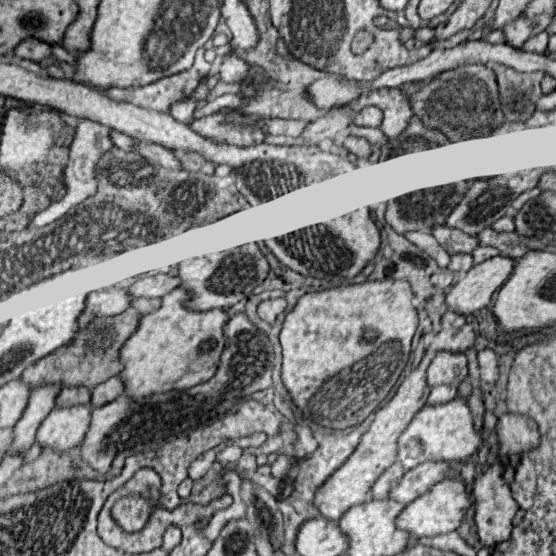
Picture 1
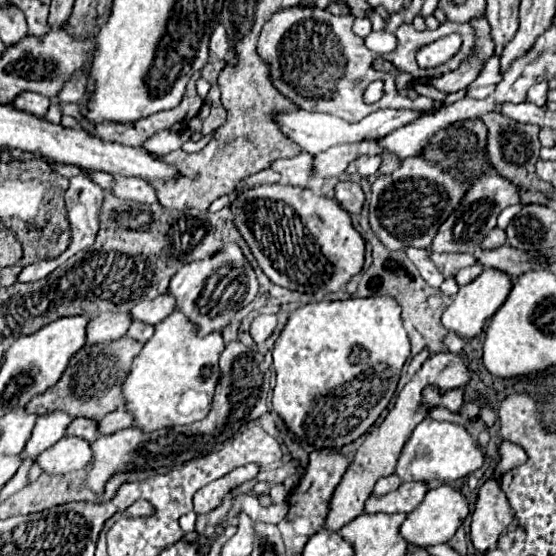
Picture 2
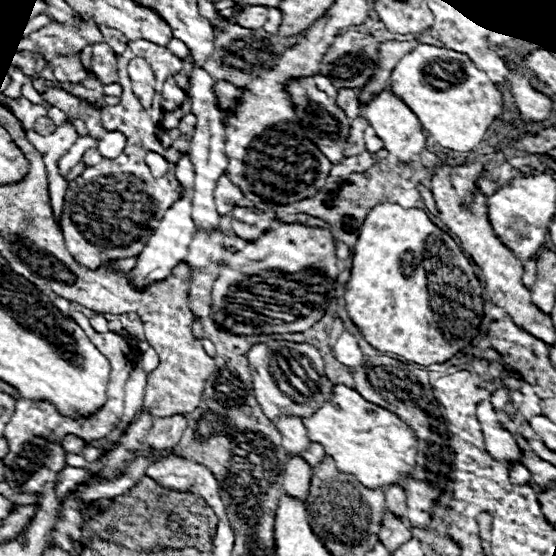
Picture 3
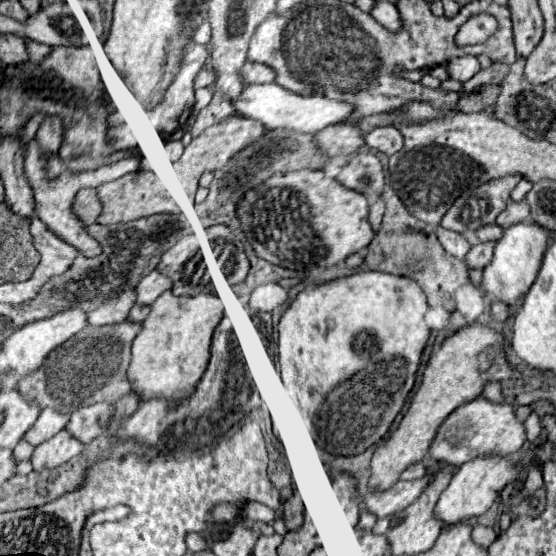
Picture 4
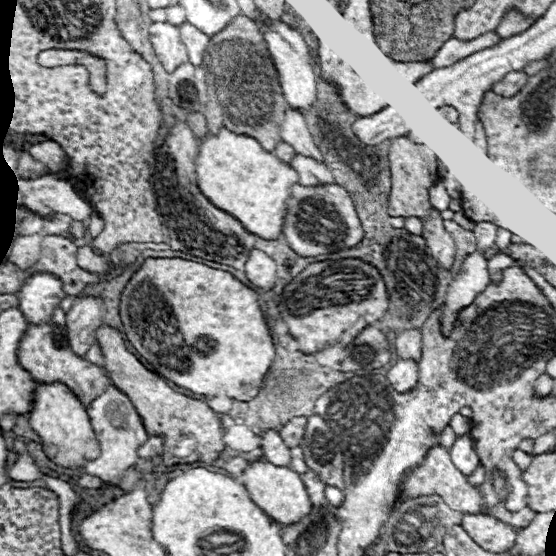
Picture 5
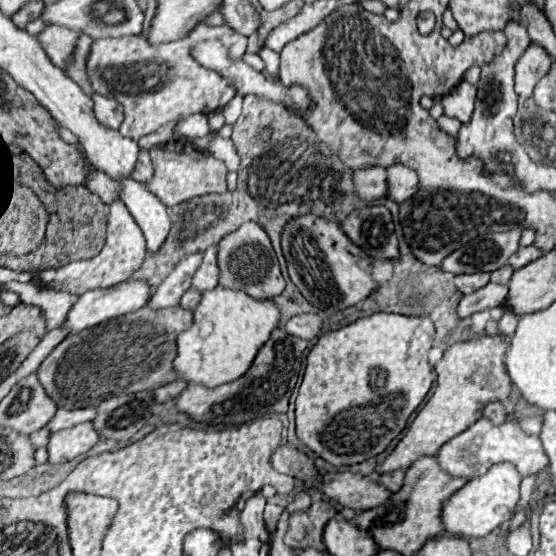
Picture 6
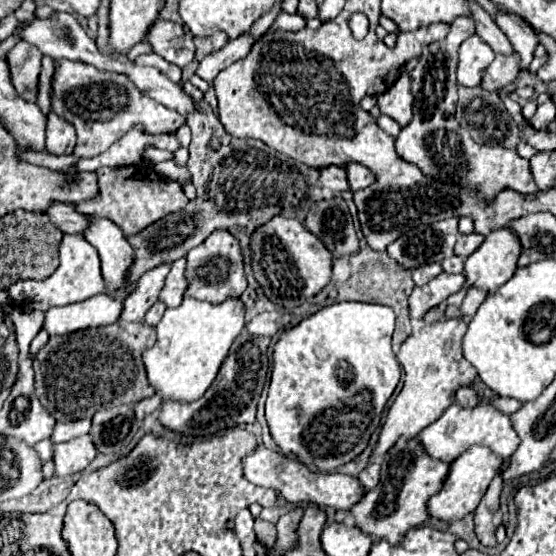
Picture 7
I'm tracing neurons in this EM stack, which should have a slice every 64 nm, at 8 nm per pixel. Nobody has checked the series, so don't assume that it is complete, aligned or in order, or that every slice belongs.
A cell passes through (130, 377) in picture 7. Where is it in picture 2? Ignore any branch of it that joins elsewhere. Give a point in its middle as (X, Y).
(92, 386)

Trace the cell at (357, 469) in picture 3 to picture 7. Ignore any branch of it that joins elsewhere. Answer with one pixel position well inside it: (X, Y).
(193, 341)

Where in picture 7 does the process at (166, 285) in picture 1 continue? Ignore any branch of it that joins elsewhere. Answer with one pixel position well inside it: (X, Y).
(173, 292)

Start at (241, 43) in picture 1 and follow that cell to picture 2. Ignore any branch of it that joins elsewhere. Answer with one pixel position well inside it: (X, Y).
(219, 43)

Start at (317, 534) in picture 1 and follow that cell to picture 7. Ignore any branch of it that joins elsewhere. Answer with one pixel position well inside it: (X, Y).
(347, 546)

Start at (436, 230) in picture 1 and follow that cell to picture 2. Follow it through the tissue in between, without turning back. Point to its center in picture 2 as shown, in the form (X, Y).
(449, 264)

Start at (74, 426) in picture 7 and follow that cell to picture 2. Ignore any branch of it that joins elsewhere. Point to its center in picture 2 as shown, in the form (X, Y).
(48, 430)

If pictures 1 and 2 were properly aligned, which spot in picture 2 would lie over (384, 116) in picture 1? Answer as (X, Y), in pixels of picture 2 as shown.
(380, 159)

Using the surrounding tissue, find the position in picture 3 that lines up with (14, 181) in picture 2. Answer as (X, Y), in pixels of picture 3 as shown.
(126, 526)

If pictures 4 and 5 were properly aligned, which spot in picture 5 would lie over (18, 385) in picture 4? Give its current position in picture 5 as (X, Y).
(236, 16)

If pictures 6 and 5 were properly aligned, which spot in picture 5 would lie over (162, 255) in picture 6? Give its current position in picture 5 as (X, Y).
(337, 134)

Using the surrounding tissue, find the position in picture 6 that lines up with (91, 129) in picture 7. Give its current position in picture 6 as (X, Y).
(139, 106)

